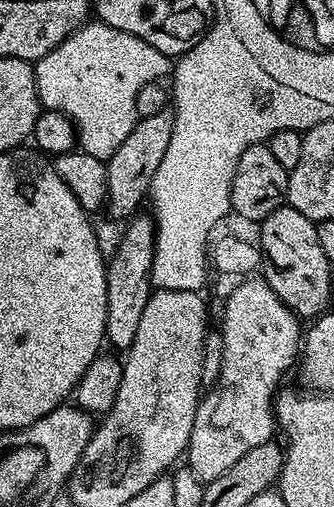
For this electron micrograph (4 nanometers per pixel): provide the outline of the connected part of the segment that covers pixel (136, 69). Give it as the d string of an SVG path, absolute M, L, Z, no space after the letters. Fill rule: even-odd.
M91 20L80 27L68 40L64 40L48 56L39 58L33 63L36 92L42 110L55 110L68 117L77 127L77 145L81 153L91 154L103 160L109 160L128 140L128 132L138 123L136 112L136 92L144 88L144 84L156 82L158 78L171 73L171 55L160 52L160 48L152 48L140 36L132 36L128 32L120 32L108 24Z

